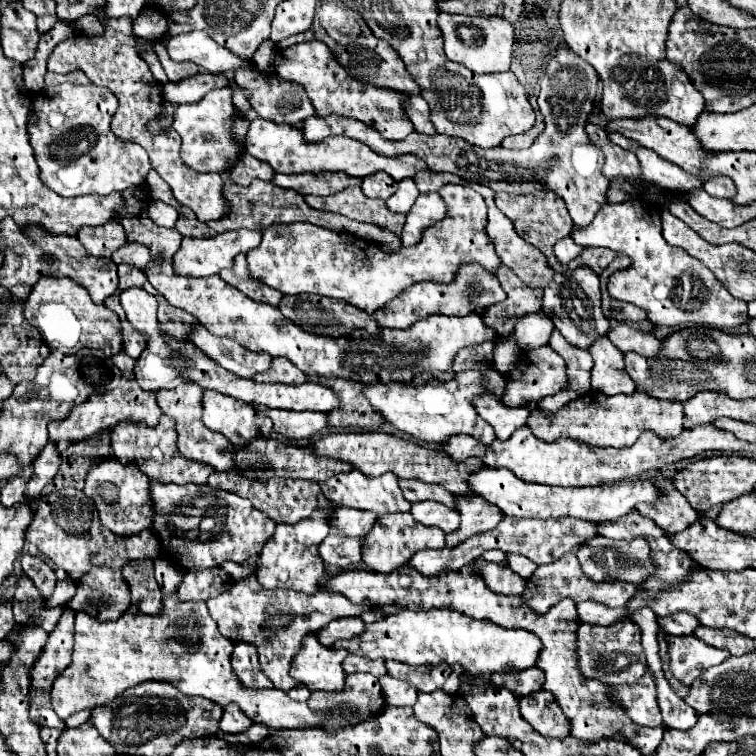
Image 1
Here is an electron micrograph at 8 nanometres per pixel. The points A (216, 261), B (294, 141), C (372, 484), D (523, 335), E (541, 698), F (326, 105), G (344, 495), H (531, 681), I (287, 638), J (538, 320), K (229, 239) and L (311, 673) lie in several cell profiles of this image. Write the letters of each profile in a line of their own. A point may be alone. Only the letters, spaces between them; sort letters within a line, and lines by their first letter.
A K
B
C G
D J
E
F
H
I
L

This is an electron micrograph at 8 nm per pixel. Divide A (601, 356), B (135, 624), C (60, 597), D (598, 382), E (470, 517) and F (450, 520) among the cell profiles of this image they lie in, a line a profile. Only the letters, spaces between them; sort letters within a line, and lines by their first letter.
A D
B
C
E
F

